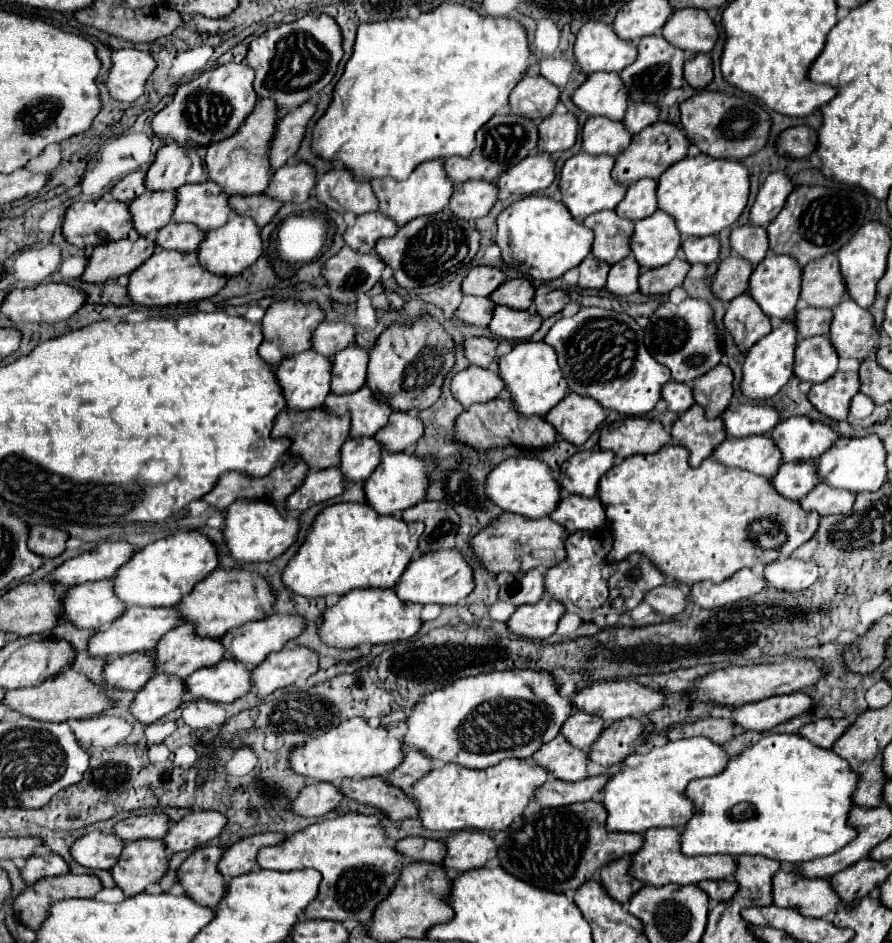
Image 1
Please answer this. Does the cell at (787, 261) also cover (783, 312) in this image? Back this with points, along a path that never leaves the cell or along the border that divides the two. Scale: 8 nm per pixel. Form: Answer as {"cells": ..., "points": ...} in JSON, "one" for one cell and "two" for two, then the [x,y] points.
{"cells":"one","points":[[779,313]]}

